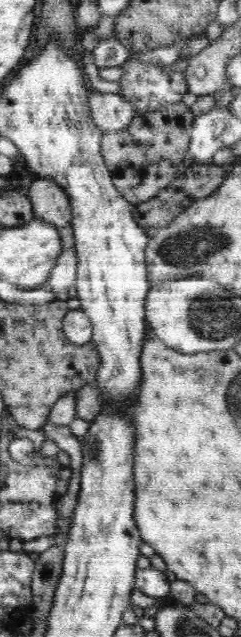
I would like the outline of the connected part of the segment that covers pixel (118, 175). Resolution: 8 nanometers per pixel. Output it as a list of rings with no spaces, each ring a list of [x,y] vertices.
[[[182,102],[164,106],[147,116],[140,115],[129,127],[102,133],[101,154],[109,169],[112,183],[133,207],[146,202],[174,182],[177,166],[187,156],[190,130],[195,116]]]

